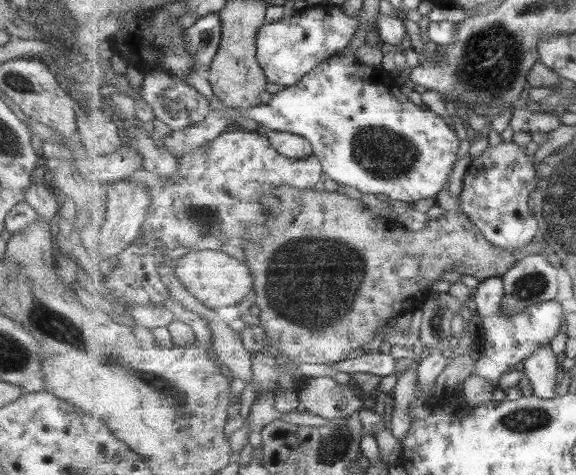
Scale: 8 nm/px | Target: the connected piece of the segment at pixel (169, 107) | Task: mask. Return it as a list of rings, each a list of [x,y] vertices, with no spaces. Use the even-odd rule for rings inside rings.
[[[148,69],[138,81],[141,86],[140,96],[150,105],[156,119],[168,125],[172,132],[184,131],[208,117],[210,106],[206,98],[181,79],[172,77],[160,69]]]

